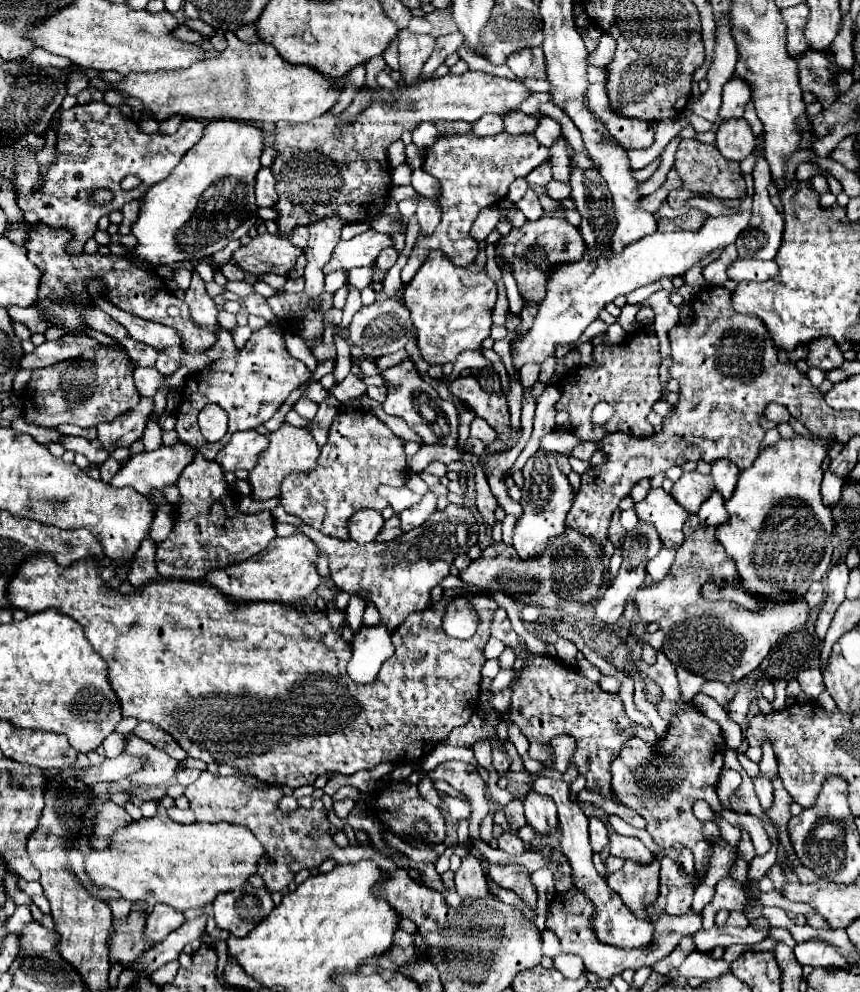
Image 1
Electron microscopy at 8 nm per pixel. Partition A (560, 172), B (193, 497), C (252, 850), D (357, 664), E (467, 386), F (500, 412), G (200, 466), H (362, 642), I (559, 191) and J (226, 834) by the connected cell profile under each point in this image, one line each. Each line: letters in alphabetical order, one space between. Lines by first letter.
A
B G
C J
D H
E F
I

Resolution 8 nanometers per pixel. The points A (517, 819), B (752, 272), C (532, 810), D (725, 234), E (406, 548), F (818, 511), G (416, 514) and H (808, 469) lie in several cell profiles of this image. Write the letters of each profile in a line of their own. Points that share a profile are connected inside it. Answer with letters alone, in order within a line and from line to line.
A
B
C
D
E
F H
G

